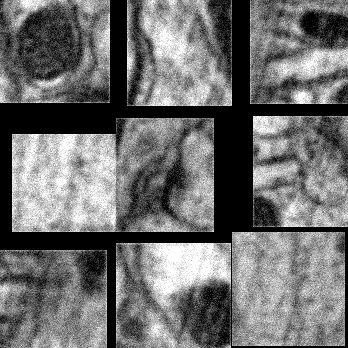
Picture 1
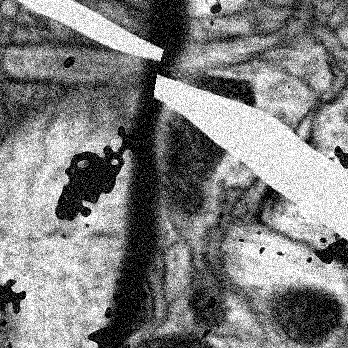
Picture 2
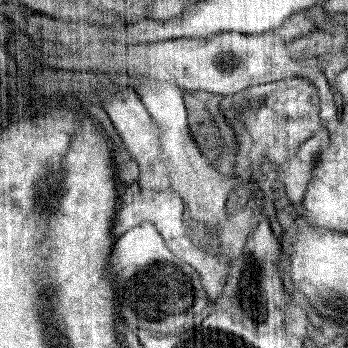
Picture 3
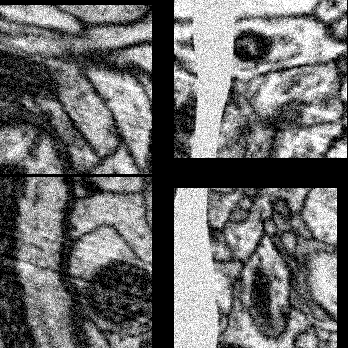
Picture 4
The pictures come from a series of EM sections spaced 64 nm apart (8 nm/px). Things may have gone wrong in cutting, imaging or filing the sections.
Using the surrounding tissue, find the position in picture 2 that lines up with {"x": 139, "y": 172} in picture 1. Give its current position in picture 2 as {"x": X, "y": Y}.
{"x": 234, "y": 187}

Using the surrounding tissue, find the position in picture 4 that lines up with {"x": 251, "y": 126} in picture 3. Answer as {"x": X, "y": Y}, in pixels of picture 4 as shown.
{"x": 265, "y": 110}

